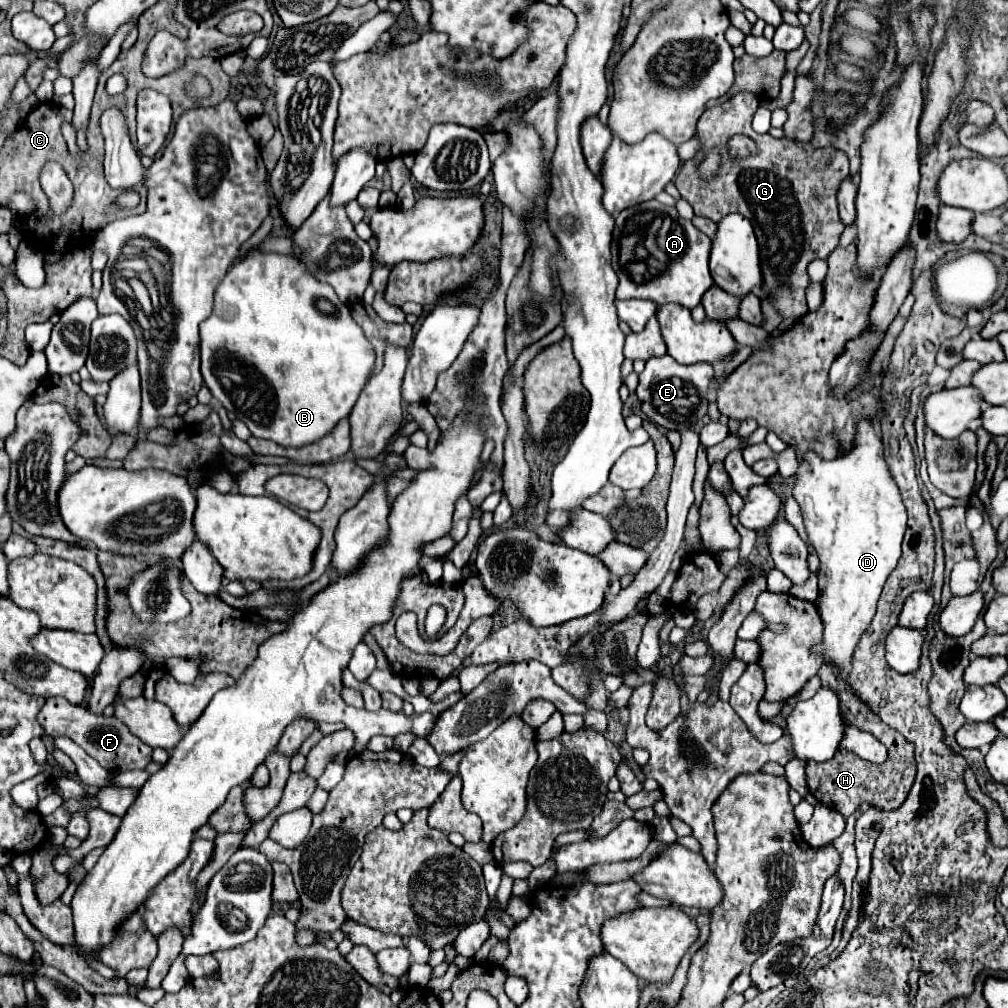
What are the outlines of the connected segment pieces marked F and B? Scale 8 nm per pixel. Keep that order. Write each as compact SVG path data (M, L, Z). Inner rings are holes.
M62 697L46 699L46 705L38 713L38 721L42 723L46 735L70 737L90 757L94 757L98 763L102 763L102 767L106 767L106 771L110 771L110 773L120 773L120 771L128 771L128 769L144 769L152 759L152 749L146 747L146 743L142 743L136 735L132 735L130 729L124 723L120 723L120 719L94 715L84 705L72 705L70 701L62 699Z
M252 249L252 251L248 251L248 255L244 259L234 261L230 265L226 277L218 285L216 295L214 295L214 311L200 327L200 351L202 351L202 377L204 377L206 387L212 391L212 395L230 413L234 413L240 421L244 421L254 437L274 441L282 447L304 447L304 445L316 443L318 439L326 437L338 425L338 421L348 417L358 395L360 395L360 391L364 389L364 385L372 377L374 361L376 361L374 347L364 337L362 327L352 319L348 305L344 305L338 299L338 295L334 293L334 289L330 285L316 281L314 275L310 275L304 269L304 265L298 259L294 259L294 255L278 255L278 253L264 255L258 249Z

